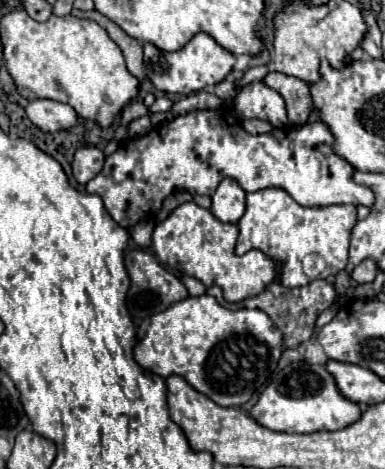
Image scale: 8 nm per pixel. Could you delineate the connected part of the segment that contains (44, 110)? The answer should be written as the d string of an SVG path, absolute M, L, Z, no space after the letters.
M34 99L26 105L28 119L42 131L62 131L76 125L78 115L70 105L50 101L50 99Z

